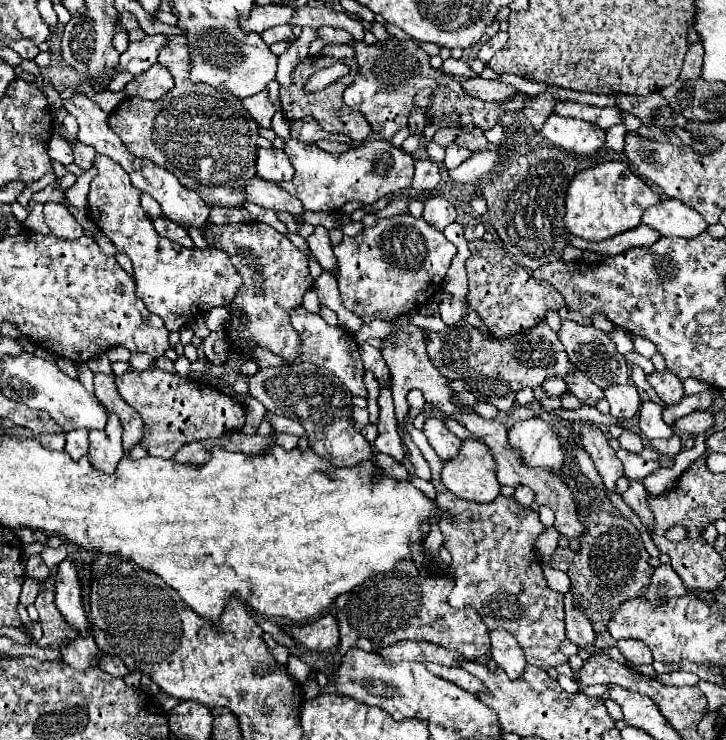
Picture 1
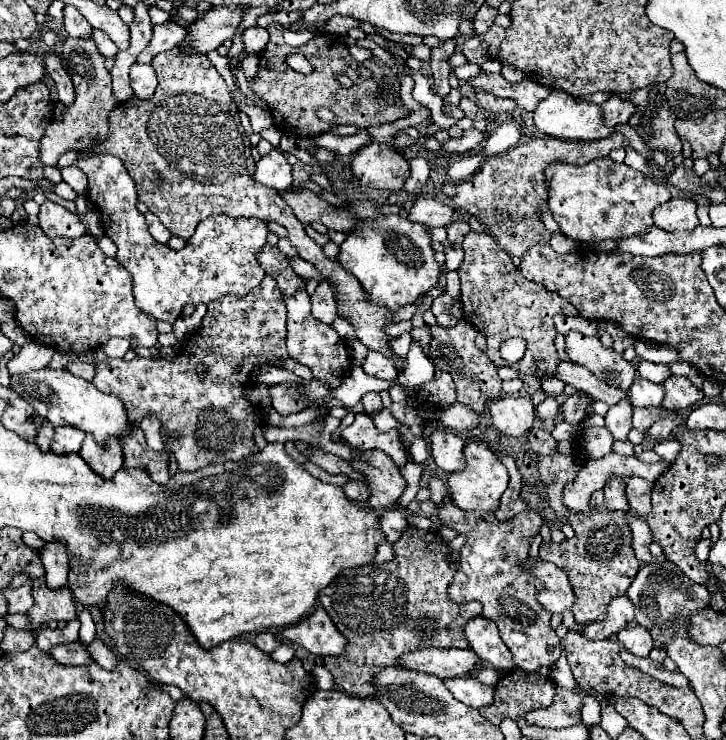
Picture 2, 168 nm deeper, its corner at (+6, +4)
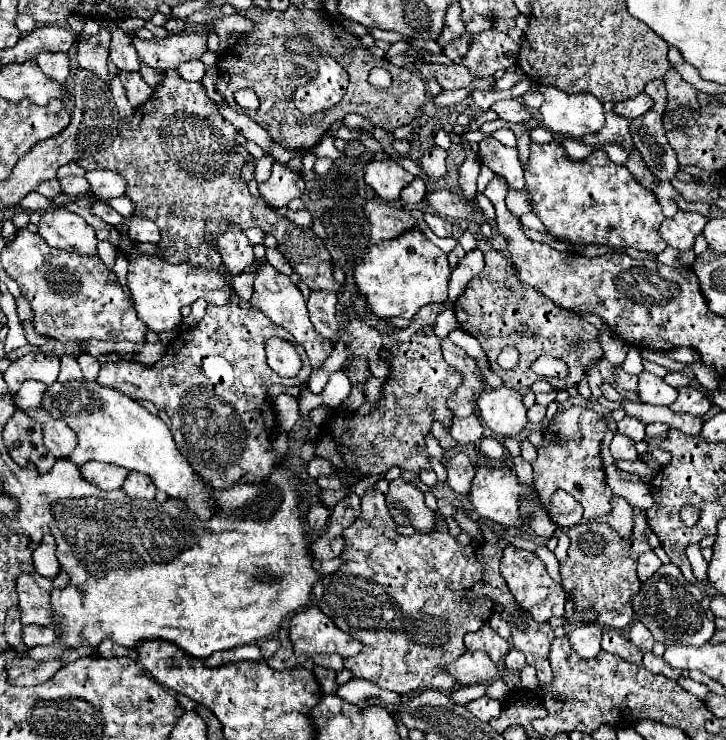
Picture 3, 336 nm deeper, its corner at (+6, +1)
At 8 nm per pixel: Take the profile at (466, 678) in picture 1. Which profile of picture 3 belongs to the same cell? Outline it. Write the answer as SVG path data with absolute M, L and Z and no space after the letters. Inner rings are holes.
M486 695L466 705L466 709L468 709L472 715L476 715L482 723L488 723L490 719L498 719L498 717L500 717L500 713L502 713L502 707L504 707L504 705L502 705L502 701L488 699Z

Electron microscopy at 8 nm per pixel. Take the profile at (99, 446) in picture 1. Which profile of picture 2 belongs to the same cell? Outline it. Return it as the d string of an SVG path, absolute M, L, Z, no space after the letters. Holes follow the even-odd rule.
M86 434L80 456L102 478L112 478L116 474L116 470L122 468L120 442L108 442L108 446L96 446L96 440L92 438L92 434Z

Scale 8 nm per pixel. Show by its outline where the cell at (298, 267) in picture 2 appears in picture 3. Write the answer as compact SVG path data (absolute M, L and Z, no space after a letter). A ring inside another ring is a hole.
M266 249L266 261L268 261L274 269L278 269L280 273L284 273L284 275L290 275L290 273L292 273L292 267L288 265L288 261L284 259L284 255L282 255L278 249Z

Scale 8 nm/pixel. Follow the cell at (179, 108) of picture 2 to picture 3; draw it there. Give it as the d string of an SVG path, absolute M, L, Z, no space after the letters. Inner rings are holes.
M166 71L164 83L158 85L152 97L136 109L134 119L120 127L112 145L96 149L92 161L86 163L88 169L112 169L128 181L126 197L134 203L134 215L150 219L160 227L160 259L166 259L172 265L188 261L190 265L216 269L220 265L220 253L216 253L216 245L212 245L212 237L216 237L216 233L206 233L210 223L238 225L242 229L260 227L276 237L278 249L308 287L340 291L340 285L332 277L332 259L324 241L316 237L310 227L296 227L286 217L276 215L262 197L250 197L246 183L240 179L240 169L246 159L232 151L232 145L236 145L236 133L238 131L222 115L218 115L216 103L208 99L200 83L186 83L178 71Z

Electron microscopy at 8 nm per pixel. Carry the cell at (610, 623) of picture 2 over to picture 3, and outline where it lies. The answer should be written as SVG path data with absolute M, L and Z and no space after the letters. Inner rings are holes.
M580 625L570 631L570 647L580 655L580 657L596 657L600 653L600 637L602 629L600 625Z

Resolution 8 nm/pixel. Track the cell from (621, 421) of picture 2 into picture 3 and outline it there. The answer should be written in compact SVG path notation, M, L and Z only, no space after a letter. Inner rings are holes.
M616 433L612 443L610 443L610 453L614 459L624 459L624 461L636 461L638 453L634 449L634 441Z

